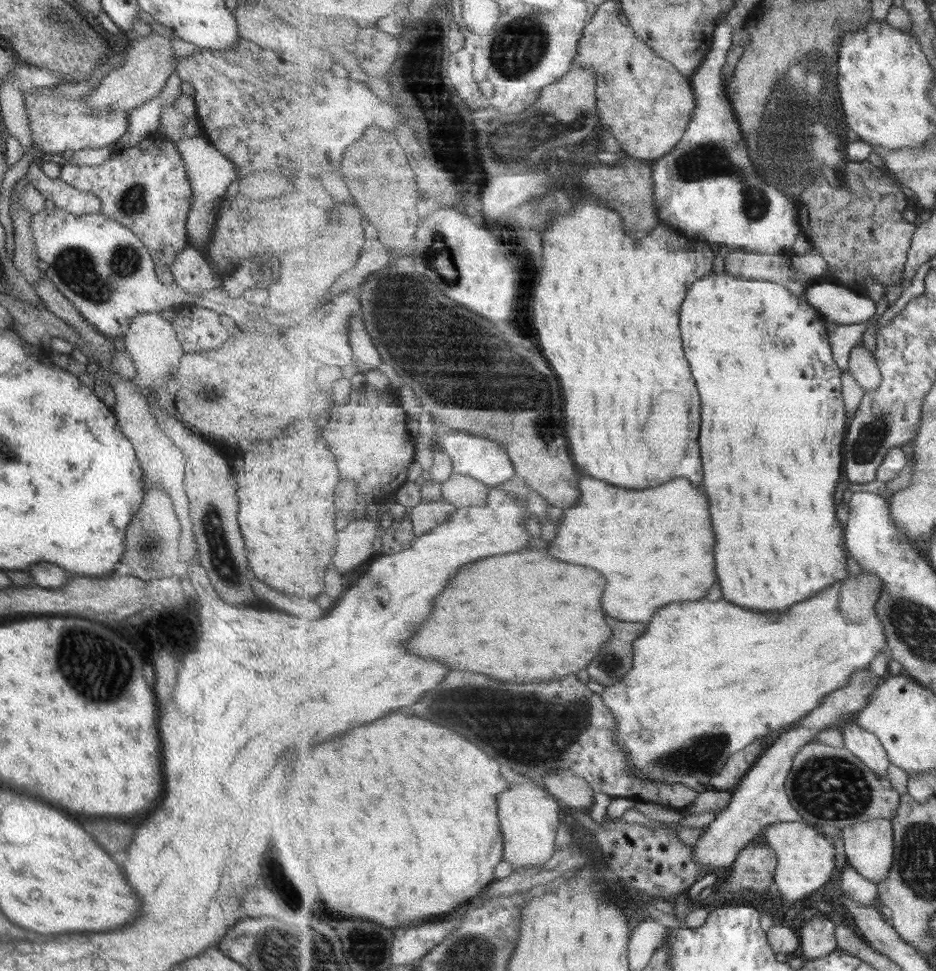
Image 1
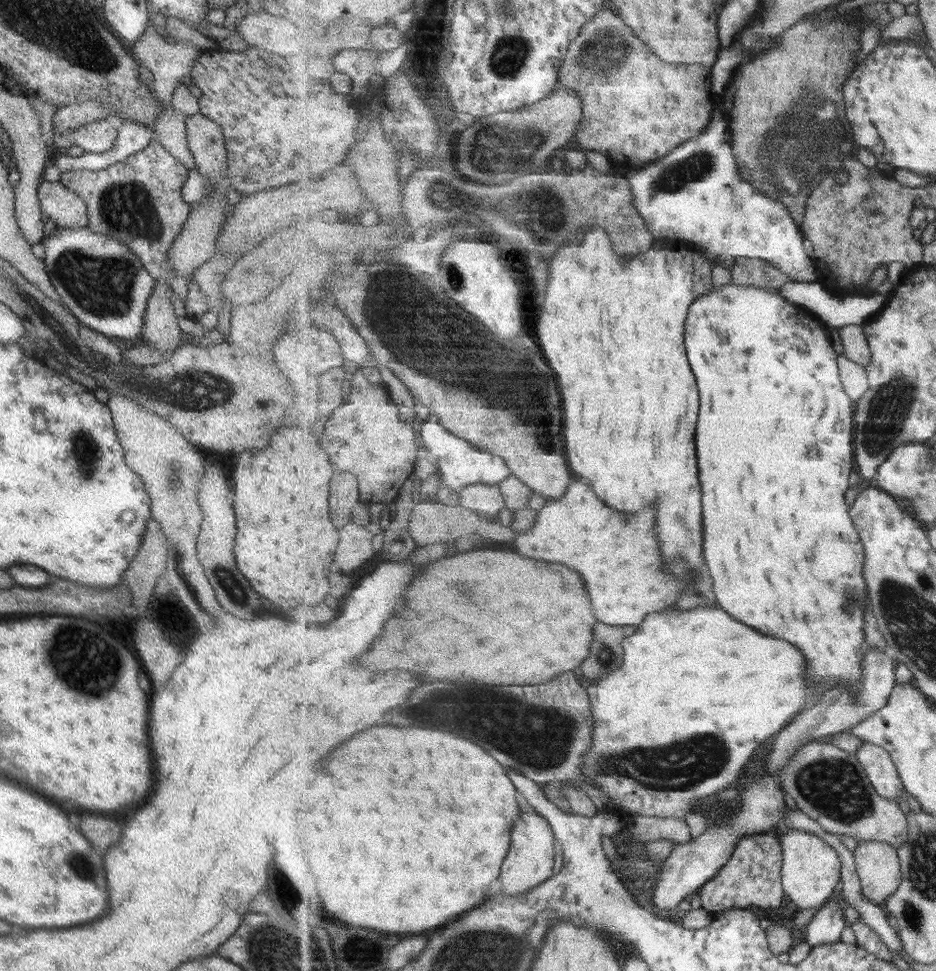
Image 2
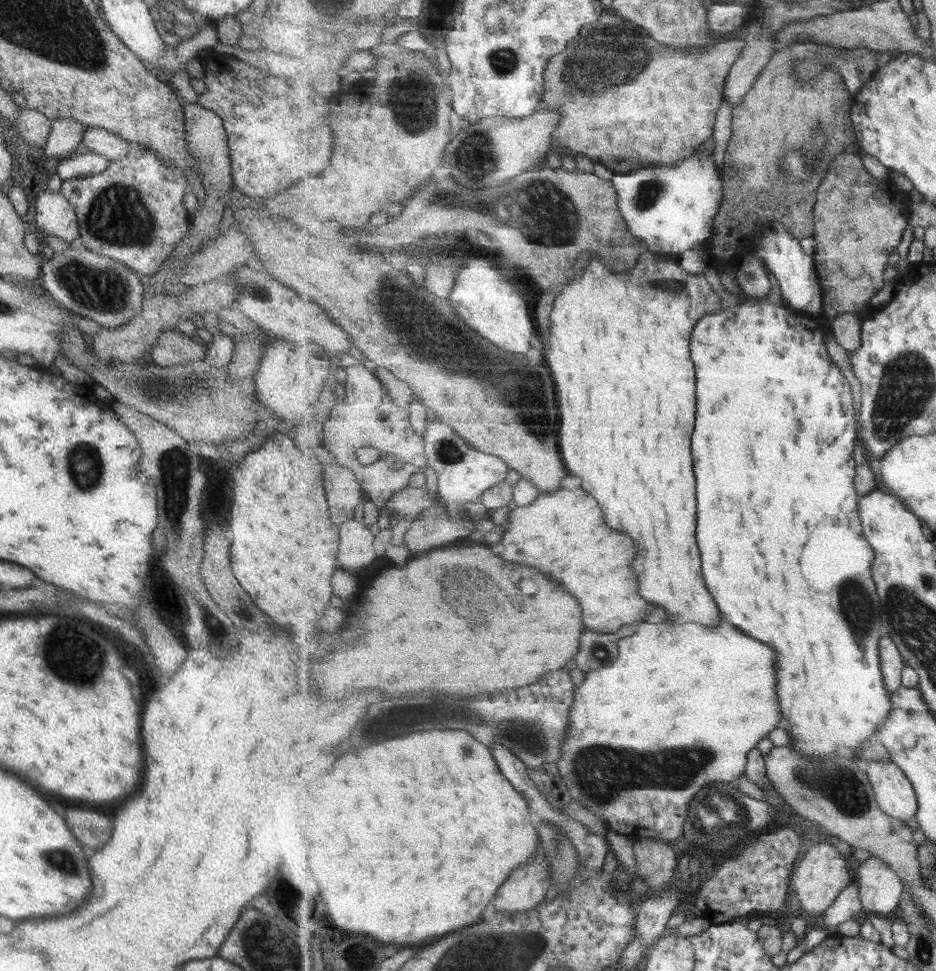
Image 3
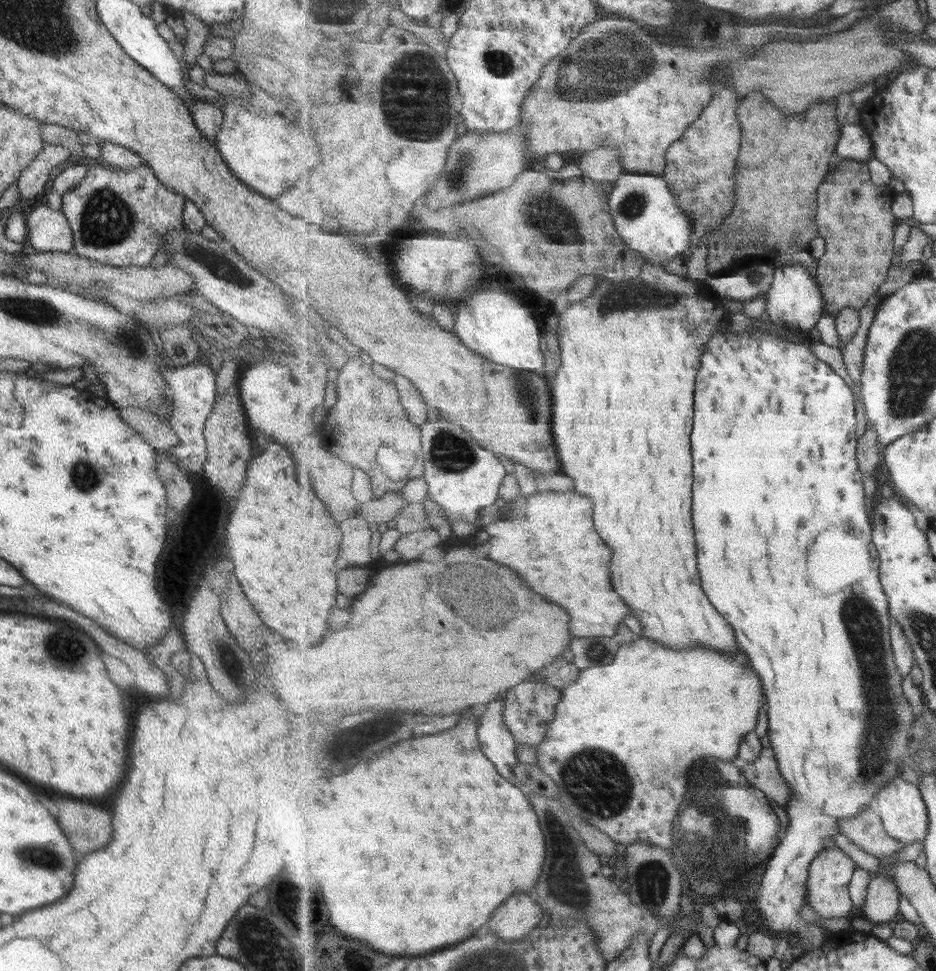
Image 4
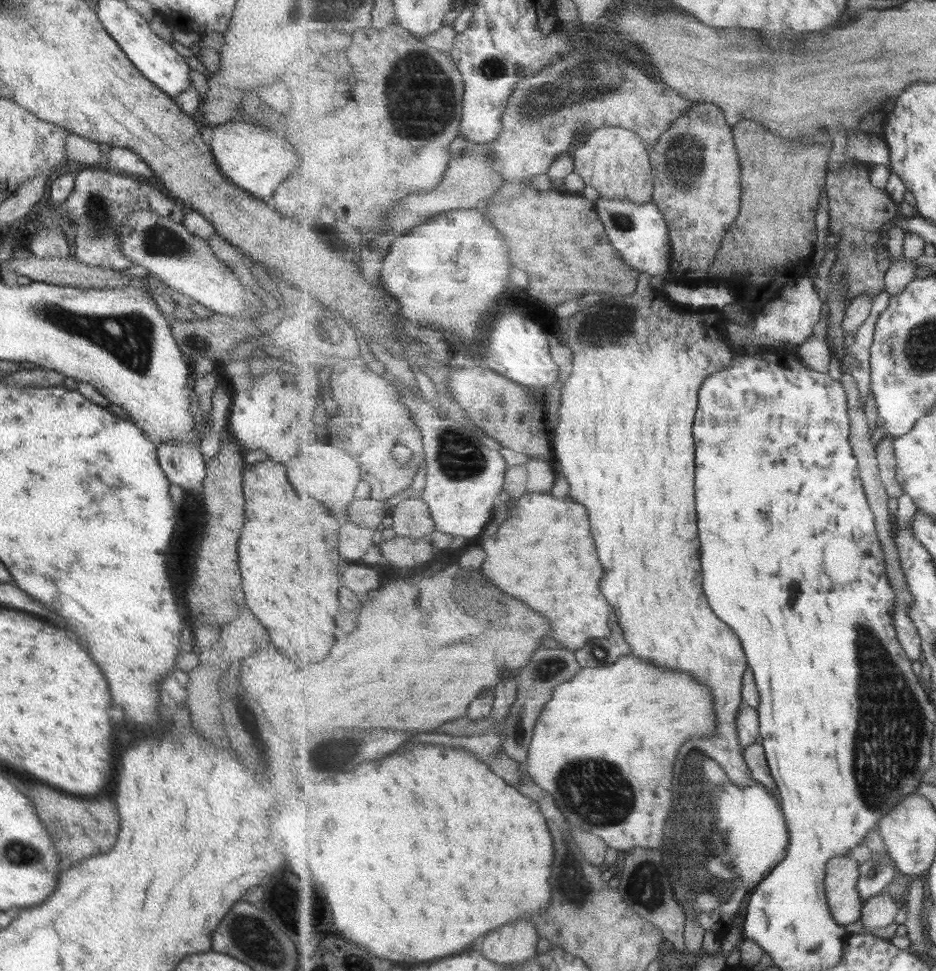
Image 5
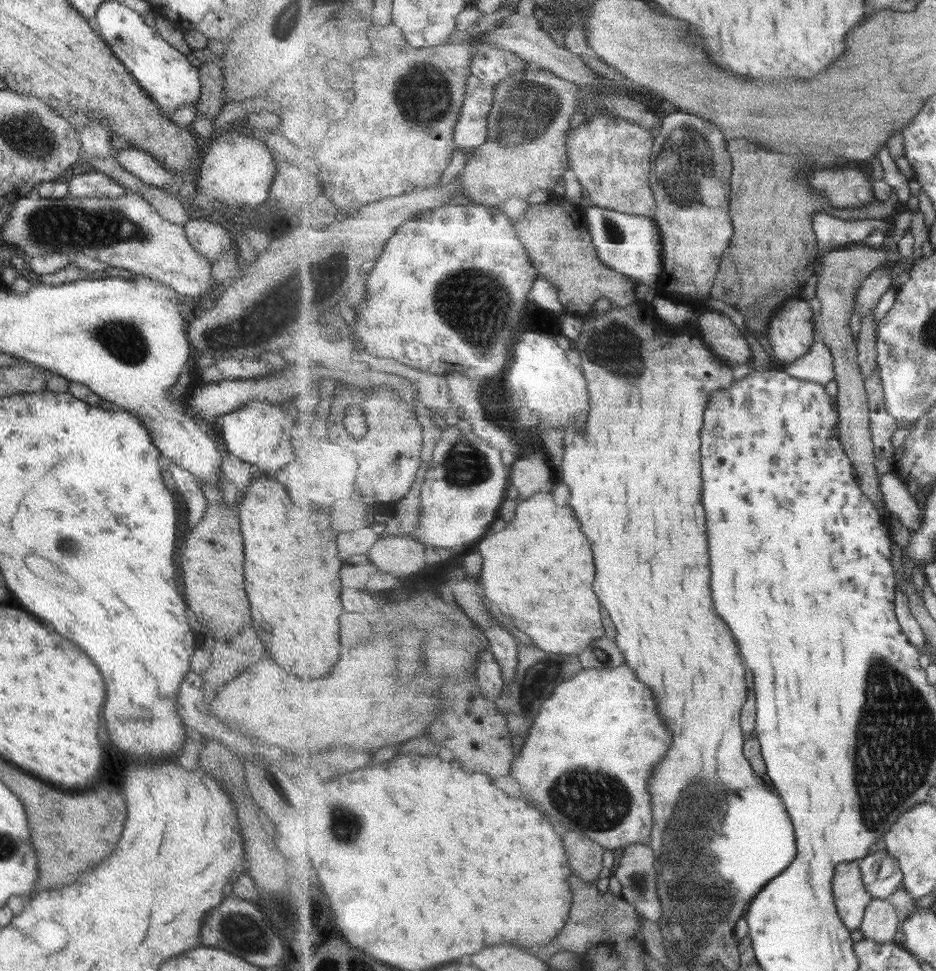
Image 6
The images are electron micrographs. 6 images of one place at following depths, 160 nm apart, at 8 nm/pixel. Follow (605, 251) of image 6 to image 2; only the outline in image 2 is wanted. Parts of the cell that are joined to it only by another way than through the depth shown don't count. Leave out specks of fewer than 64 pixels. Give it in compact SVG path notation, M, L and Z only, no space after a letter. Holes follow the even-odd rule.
M722 103L720 109L714 109L714 118L712 118L710 126L703 131L703 134L684 142L671 154L658 159L655 164L647 165L643 170L633 170L633 172L629 172L629 176L627 176L627 178L629 178L634 196L634 205L639 211L639 215L643 217L643 221L647 222L647 227L649 227L649 231L651 231L656 240L683 240L687 242L687 244L690 244L692 248L711 253L716 256L723 254L734 258L746 257L749 260L767 260L785 272L787 277L789 277L789 281L817 283L818 273L816 260L809 258L809 254L807 254L807 250L805 250L805 246L803 246L803 240L806 239L806 236L803 233L802 227L797 225L797 222L795 222L795 220L793 220L793 216L791 216L790 210L787 210L780 201L769 199L769 197L765 195L765 192L758 190L756 185L753 185L746 178L743 178L742 174L739 174L739 164L737 164L737 159L733 152L732 140L733 135L731 134L730 124L726 117L726 113L724 112Z

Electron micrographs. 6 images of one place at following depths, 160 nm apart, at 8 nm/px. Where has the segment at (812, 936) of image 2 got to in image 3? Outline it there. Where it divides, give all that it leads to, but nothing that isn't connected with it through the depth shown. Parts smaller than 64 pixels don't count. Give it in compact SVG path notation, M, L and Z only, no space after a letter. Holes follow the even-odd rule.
M855 879L847 888L843 889L830 910L822 917L823 929L827 929L829 936L832 936L838 932L841 923L855 918L856 914L862 910L864 910L862 898L860 897L859 885Z

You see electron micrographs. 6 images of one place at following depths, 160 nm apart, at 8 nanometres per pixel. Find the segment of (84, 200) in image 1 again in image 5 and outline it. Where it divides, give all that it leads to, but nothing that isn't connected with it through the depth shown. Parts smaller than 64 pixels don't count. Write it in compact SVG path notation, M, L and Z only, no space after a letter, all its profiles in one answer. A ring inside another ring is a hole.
M57 228L38 229L27 245L28 251L37 259L56 258L66 260L69 249L65 235Z

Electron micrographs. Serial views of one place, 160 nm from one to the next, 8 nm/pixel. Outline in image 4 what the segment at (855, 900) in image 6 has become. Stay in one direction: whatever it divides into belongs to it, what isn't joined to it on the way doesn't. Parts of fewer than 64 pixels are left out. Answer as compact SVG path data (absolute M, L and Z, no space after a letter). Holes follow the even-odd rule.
M824 849L811 863L808 880L808 904L823 918L852 918L855 910L850 895L850 882L854 878L856 865L841 849Z

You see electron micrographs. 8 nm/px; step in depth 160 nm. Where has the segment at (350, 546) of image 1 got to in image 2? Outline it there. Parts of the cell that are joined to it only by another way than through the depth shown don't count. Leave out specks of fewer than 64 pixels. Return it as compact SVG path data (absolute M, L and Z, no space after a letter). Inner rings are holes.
M347 524L341 528L341 544L337 552L337 564L343 572L355 572L363 564L368 565L375 553L374 535L366 526Z

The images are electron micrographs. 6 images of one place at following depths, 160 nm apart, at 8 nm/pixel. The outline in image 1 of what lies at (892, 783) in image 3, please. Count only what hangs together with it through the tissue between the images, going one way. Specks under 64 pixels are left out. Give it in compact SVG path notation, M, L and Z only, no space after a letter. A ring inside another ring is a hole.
M855 721L841 728L841 732L845 738L845 747L854 752L877 776L887 778L890 756L882 741Z

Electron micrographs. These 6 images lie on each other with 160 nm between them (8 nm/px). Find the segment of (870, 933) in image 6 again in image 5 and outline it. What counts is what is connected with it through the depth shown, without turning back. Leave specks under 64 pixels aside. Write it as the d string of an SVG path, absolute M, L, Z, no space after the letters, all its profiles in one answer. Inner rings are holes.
M887 891L873 898L865 900L862 910L863 928L875 930L876 928L887 928L895 922L902 902L891 897Z

